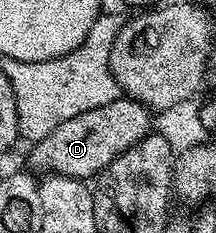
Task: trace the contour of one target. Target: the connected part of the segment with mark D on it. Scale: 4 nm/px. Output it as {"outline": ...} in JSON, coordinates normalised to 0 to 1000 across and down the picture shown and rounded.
{"outline":[[[551,408],[519,442],[481,442],[481,459],[426,459],[426,476],[389,476],[370,494],[333,494],[333,511],[296,511],[278,545],[259,545],[218,588],[153,609],[139,657],[144,730],[213,751],[273,742],[301,760],[435,768],[472,730],[519,700],[593,631],[648,614],[704,567],[704,485],[644,433],[579,408]]]}

